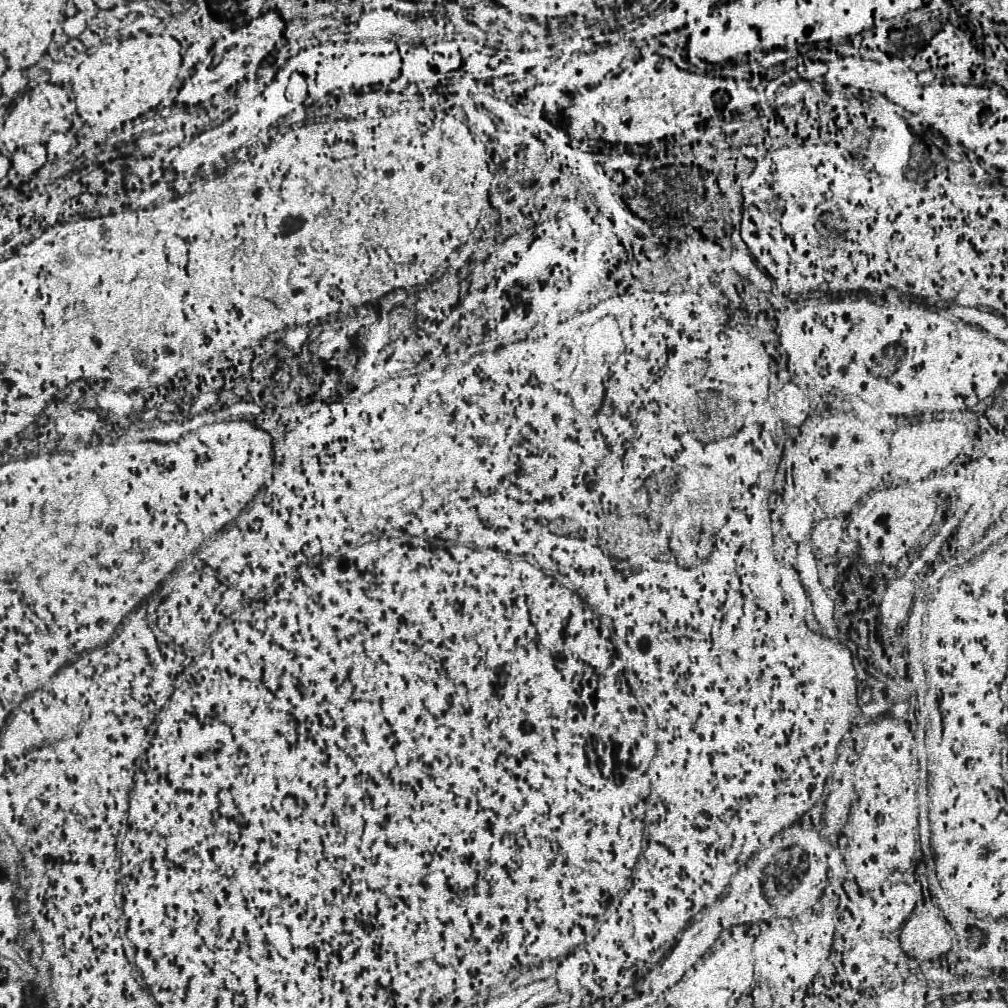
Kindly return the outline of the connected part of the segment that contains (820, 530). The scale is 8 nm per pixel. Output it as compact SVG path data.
M836 513L824 517L822 521L818 521L814 525L814 549L818 551L824 551L828 555L834 555L840 547L840 543L846 541L846 535L844 535L844 527L840 523L840 517Z

